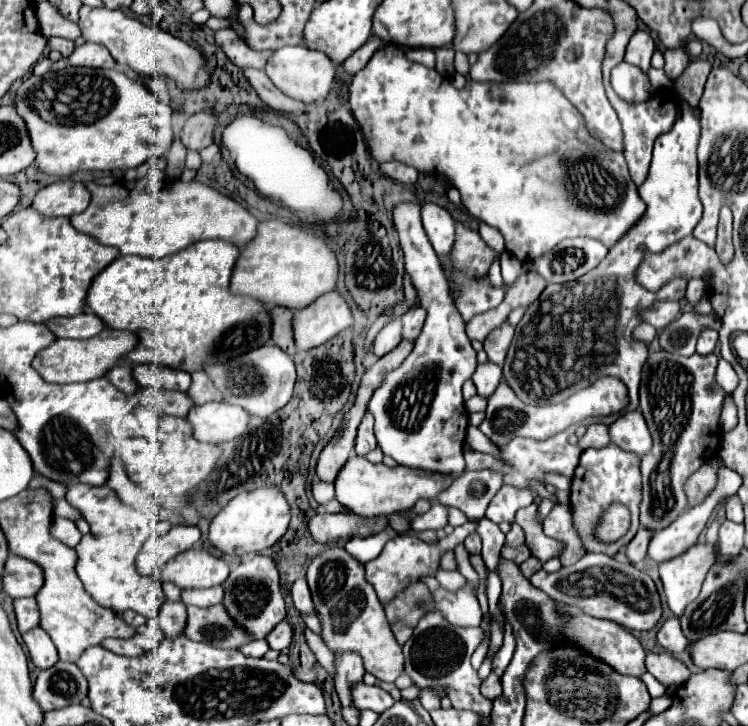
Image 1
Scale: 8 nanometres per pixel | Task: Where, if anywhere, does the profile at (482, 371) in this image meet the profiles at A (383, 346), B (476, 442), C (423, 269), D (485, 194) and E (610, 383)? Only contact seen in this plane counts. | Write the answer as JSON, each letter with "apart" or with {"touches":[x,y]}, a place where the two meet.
{"A":"apart","B":"apart","C":{"touches":[473,372]},"D":"apart","E":{"touches":[495,389]}}

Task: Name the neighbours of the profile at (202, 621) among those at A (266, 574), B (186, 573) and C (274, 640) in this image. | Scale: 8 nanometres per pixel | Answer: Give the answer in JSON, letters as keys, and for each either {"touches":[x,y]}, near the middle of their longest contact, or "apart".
{"A":{"touches":[233,622]},"B":"apart","C":"apart"}

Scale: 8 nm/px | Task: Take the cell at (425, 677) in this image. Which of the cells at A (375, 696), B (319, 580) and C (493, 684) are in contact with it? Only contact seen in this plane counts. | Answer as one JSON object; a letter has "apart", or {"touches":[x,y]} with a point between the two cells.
{"A":"apart","B":{"touches":[403,659]},"C":{"touches":[483,694]}}

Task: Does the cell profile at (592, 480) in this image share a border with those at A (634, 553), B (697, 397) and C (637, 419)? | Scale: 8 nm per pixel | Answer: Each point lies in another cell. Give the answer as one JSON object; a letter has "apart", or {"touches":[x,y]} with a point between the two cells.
{"A":{"touches":[631,538]},"B":{"touches":[641,492]},"C":{"touches":[626,452]}}

